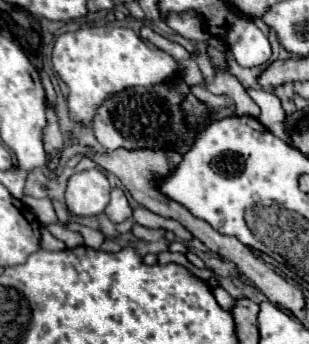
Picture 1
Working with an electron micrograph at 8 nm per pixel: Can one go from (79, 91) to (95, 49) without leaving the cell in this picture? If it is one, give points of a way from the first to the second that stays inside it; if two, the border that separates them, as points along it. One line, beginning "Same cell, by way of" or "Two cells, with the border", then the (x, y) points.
Same cell, by way of (91, 70)

